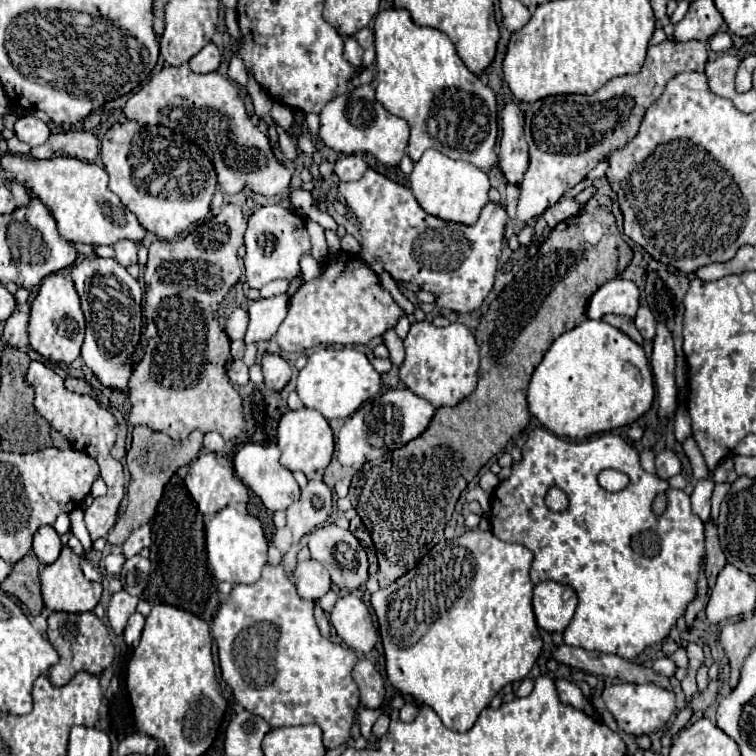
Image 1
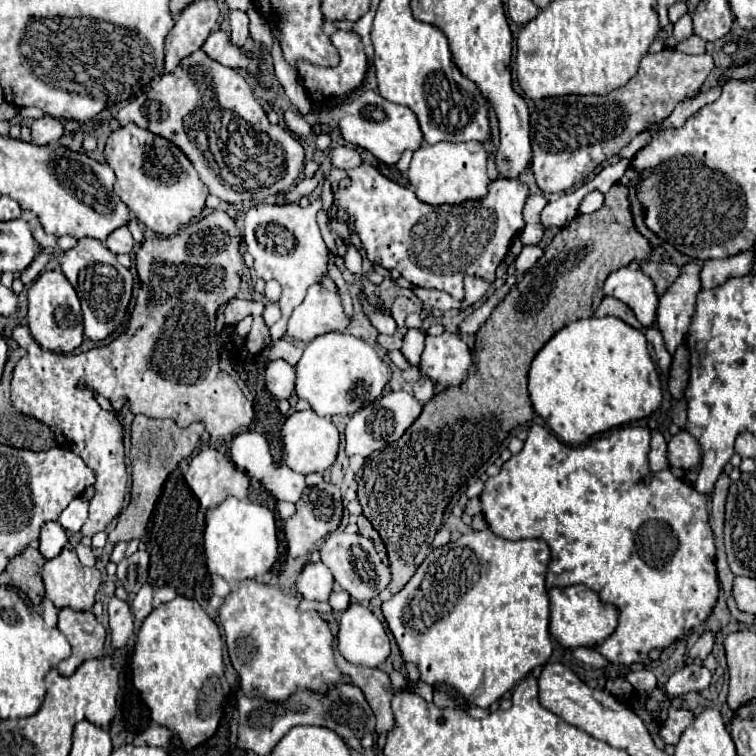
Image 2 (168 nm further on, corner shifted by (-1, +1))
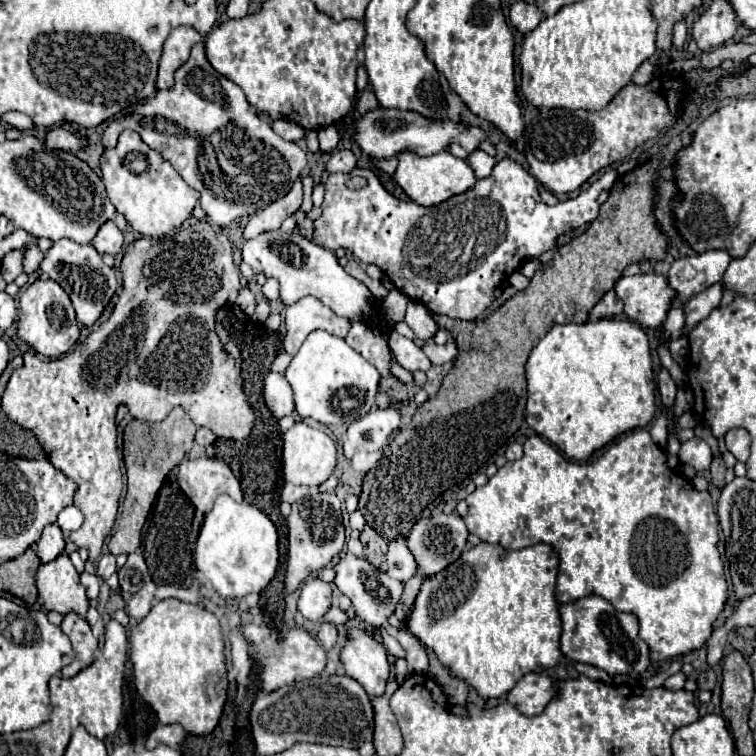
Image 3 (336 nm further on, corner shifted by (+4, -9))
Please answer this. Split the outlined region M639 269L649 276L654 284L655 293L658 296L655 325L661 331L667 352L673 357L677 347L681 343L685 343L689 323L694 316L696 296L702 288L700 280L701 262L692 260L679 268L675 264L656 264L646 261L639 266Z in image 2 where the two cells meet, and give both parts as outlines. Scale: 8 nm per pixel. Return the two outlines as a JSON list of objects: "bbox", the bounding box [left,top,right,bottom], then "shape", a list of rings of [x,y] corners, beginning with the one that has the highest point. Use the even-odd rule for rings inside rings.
[{"bbox":[656,260,702,357],"shape":[[[692,260],[680,267],[677,280],[658,299],[656,328],[661,331],[669,355],[673,357],[677,347],[685,343],[689,323],[694,316],[696,296],[702,288],[701,262]]]},{"bbox":[639,261,681,299],"shape":[[[650,261],[642,263],[639,269],[651,278],[658,299],[661,299],[661,296],[666,293],[666,289],[673,285],[674,280],[677,280],[681,273],[681,269],[675,264],[656,264]]]}]

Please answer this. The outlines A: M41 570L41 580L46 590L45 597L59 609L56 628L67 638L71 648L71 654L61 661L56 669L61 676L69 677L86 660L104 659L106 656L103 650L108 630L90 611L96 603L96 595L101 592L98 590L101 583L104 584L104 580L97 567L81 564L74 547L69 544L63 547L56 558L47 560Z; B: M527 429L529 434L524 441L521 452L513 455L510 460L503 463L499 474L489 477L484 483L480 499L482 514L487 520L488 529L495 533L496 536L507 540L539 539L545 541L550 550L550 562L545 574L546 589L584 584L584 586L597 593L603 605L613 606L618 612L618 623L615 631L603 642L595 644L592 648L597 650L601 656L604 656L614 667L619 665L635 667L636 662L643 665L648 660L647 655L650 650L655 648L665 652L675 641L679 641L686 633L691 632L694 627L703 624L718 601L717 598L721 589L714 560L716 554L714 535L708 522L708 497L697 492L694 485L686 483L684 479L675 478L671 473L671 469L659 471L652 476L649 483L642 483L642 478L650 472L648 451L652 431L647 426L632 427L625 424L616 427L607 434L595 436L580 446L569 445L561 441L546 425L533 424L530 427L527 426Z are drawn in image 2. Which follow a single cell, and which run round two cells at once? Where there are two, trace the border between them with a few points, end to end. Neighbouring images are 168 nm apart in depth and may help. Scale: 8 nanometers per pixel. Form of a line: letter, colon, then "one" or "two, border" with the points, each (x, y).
A: two, border (59, 609), (68, 606), (76, 610), (89, 611)
B: one

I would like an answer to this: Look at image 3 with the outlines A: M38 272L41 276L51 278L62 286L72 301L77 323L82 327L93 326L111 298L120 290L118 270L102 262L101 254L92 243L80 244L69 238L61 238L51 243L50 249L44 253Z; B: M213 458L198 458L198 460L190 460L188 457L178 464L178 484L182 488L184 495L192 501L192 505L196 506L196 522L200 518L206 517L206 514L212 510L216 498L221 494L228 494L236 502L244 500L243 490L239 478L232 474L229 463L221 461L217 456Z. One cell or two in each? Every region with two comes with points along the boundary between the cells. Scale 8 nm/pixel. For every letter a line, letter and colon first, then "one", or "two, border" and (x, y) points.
A: one
B: one

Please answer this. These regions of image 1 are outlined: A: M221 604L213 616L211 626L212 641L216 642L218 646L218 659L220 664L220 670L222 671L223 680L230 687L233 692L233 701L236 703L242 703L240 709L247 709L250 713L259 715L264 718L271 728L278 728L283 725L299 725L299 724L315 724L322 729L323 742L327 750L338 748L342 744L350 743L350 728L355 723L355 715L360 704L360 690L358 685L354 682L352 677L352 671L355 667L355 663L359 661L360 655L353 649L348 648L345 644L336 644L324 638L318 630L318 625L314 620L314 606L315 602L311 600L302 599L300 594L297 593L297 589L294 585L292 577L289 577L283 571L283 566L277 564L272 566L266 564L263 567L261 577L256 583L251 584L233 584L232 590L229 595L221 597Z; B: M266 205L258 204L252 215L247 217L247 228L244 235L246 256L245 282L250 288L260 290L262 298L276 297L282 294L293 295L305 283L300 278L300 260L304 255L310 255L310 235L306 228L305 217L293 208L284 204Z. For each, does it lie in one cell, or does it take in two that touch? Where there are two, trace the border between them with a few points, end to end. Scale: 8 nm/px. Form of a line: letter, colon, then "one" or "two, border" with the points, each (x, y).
A: one
B: two, border (259, 289), (270, 280), (280, 278), (288, 283), (287, 293)

